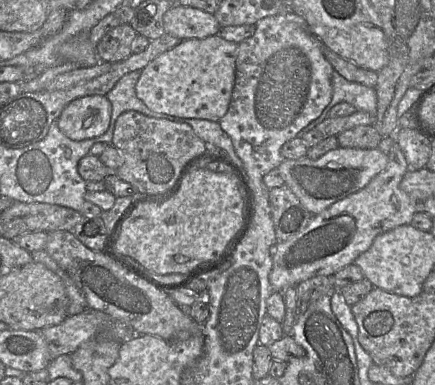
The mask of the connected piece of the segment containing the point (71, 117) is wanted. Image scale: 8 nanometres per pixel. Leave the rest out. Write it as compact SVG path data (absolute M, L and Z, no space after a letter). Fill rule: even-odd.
M89 95L71 101L61 112L57 124L74 141L94 138L110 125L112 105L105 95Z

